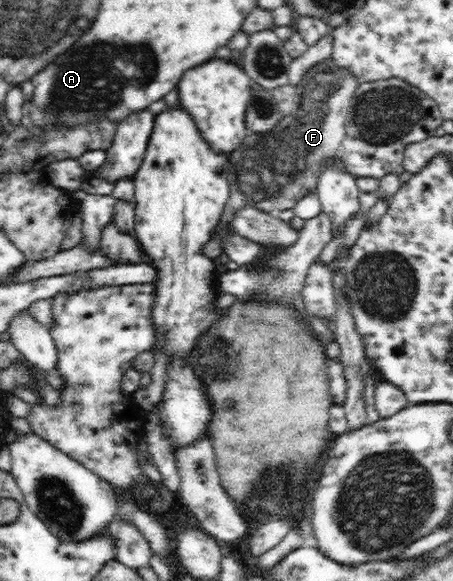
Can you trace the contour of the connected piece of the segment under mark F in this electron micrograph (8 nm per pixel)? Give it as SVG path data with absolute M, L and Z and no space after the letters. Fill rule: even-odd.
M332 57L323 60L321 64L317 64L305 73L305 77L299 82L297 88L299 89L300 107L293 116L283 118L272 130L249 134L234 152L229 153L228 178L231 192L220 221L224 230L228 228L230 232L235 231L231 228L232 219L246 205L261 212L277 215L280 211L294 209L297 202L300 201L299 198L303 198L305 194L316 192L317 174L321 170L325 170L323 162L327 158L339 156L337 151L346 136L346 123L350 118L351 101L358 86L359 81L355 74L351 74L345 69L339 69Z

